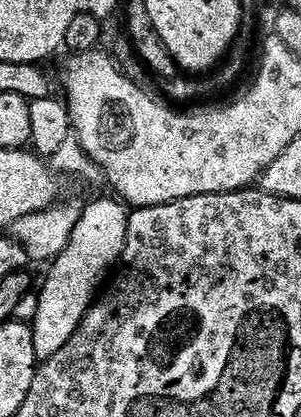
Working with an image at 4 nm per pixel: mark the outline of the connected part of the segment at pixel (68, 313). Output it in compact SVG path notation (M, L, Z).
M99 198L87 207L82 207L67 247L50 263L51 271L43 282L39 307L35 310L35 322L33 321L33 348L36 359L46 360L61 352L61 348L65 348L69 336L77 332L80 320L96 301L95 289L104 285L109 271L123 257L129 210L122 201L111 198Z

